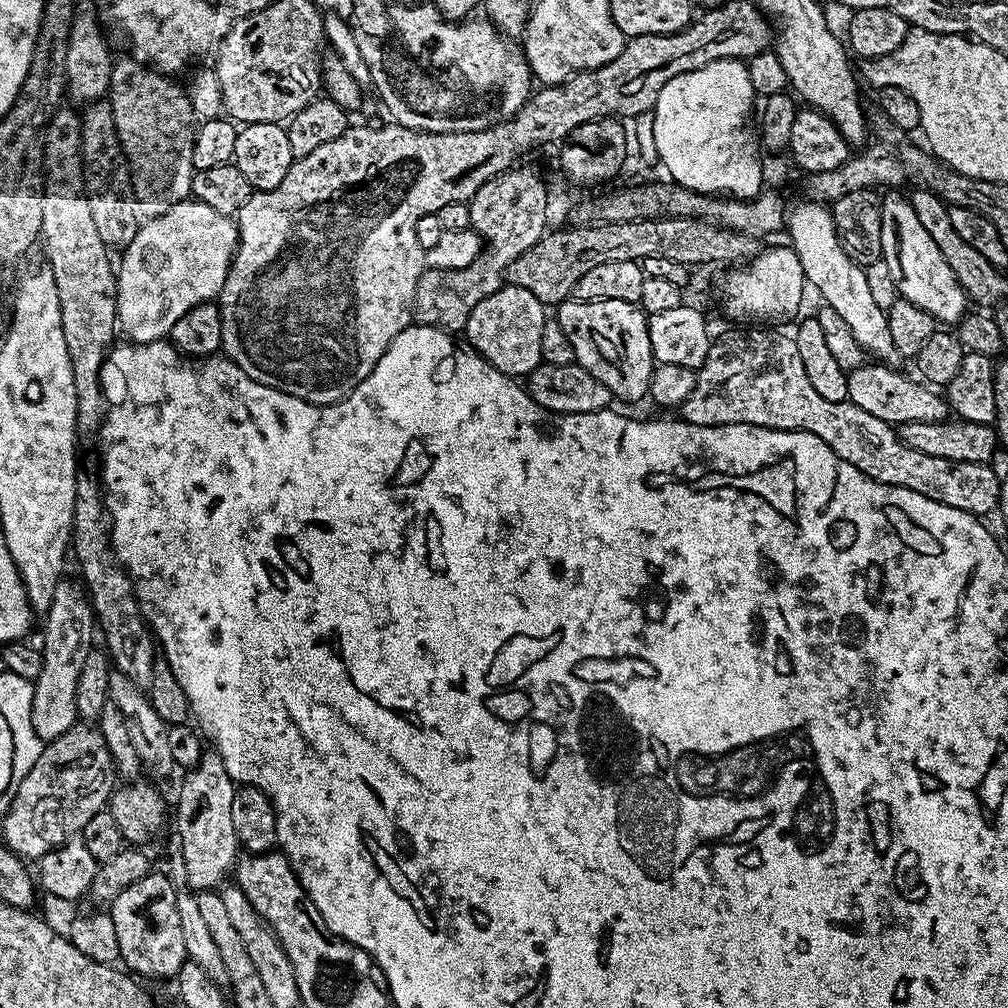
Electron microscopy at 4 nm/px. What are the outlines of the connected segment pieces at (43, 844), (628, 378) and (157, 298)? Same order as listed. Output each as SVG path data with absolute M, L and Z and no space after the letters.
M77 722L66 734L45 743L30 774L15 785L12 806L4 816L3 843L25 861L39 861L50 850L83 833L86 822L105 811L117 784L118 769L99 727Z
M569 298L555 309L554 319L562 326L562 330L566 330L566 338L570 338L570 346L574 346L574 354L576 355L575 363L582 365L590 374L594 374L594 378L598 378L598 382L602 382L602 386L606 386L606 390L610 390L617 401L640 400L648 396L648 387L650 386L654 361L652 359L652 351L650 350L648 316L637 305L630 302L618 302L617 300L578 300Z
M195 198L178 202L173 208L166 210L166 214L145 219L141 223L140 229L134 234L132 241L122 250L121 256L124 257L121 258L120 264L118 260L118 271L116 273L116 322L119 331L123 335L125 332L128 335L125 337L134 344L149 344L155 340L165 339L171 333L174 322L178 322L178 318L182 318L182 314L186 314L186 310L194 310L194 306L215 301L219 297L222 286L228 277L232 259L236 256L236 245L239 242L240 230L237 221L233 217L218 214L212 207L206 206L206 202Z

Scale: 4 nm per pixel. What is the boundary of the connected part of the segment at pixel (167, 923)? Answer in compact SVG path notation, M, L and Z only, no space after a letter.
M159 870L148 873L146 878L138 878L110 905L114 931L118 933L118 950L123 967L137 977L153 976L156 980L174 978L180 967L188 959L186 946L182 943L182 922L178 918L176 901L177 885L172 885L168 876Z

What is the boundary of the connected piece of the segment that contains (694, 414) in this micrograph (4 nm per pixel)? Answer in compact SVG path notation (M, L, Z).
M732 326L729 332L713 339L706 362L696 373L694 390L678 409L683 419L698 426L753 424L783 432L809 432L826 442L839 460L850 462L872 480L926 494L934 502L966 510L977 518L999 509L1000 476L991 463L930 458L930 454L910 450L900 441L897 429L882 422L882 418L873 418L847 400L826 402L806 378L795 339L764 328L767 327Z

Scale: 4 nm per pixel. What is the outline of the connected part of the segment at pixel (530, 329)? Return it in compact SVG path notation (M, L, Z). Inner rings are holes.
M505 283L490 298L482 298L466 322L464 332L473 352L480 355L490 366L513 378L526 378L542 363L542 326L546 319L545 305L522 290L522 286Z

